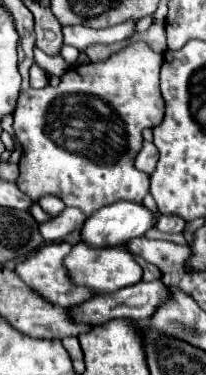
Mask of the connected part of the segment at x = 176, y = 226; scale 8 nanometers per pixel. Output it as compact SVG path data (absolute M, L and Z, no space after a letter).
M160 215L158 218L158 229L164 233L183 232L186 221L178 216Z

